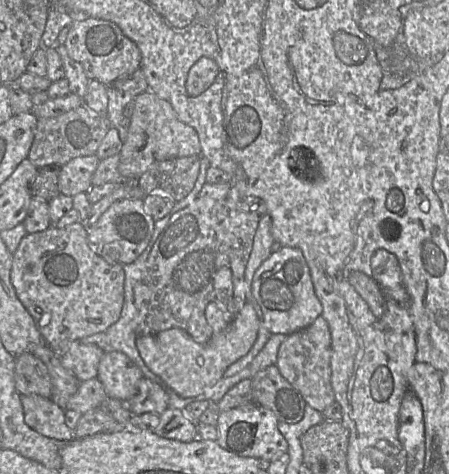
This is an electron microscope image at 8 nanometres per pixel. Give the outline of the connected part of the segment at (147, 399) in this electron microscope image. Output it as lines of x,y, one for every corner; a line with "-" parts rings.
143,377
138,382
136,393
126,402
126,406
132,415
161,415
169,407
169,396
159,384

